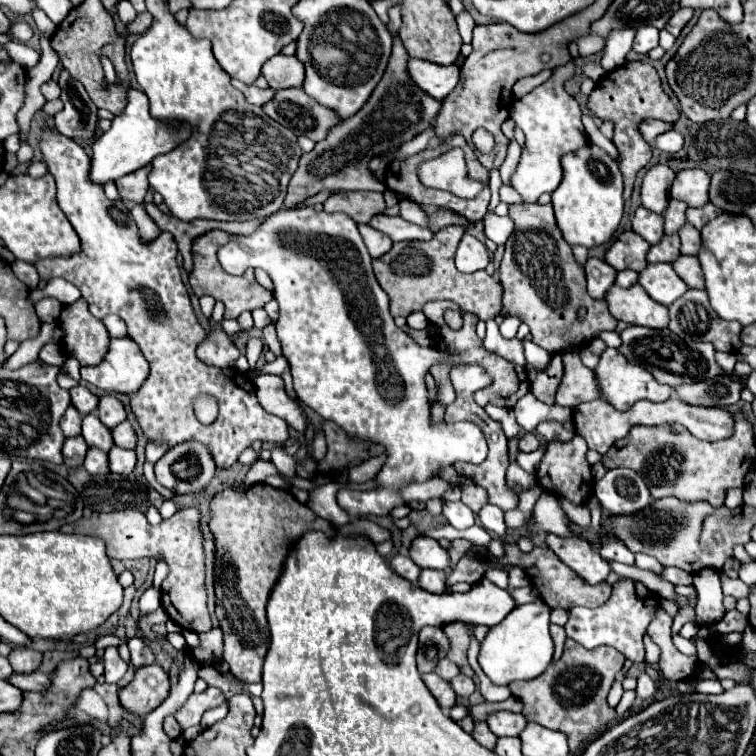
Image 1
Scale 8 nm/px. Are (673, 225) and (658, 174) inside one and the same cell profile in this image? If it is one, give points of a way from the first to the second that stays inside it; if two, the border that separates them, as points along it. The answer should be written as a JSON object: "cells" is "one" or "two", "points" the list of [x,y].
{"cells":"two","points":[[663,215],[664,210],[666,210],[667,205],[669,204],[670,198]]}

